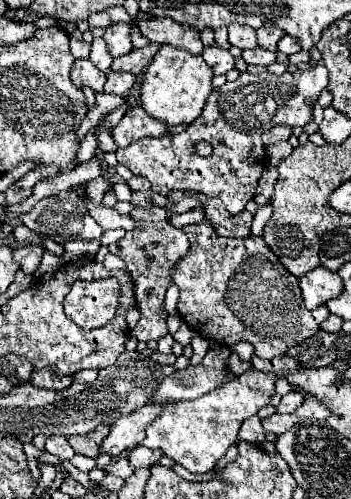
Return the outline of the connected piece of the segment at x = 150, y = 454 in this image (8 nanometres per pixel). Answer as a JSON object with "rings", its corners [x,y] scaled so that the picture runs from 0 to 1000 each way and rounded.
{"rings":[[[387,894],[370,910],[365,910],[365,922],[382,938],[399,938],[399,934],[439,934],[450,922],[462,918],[462,902],[427,902],[416,894]]]}

